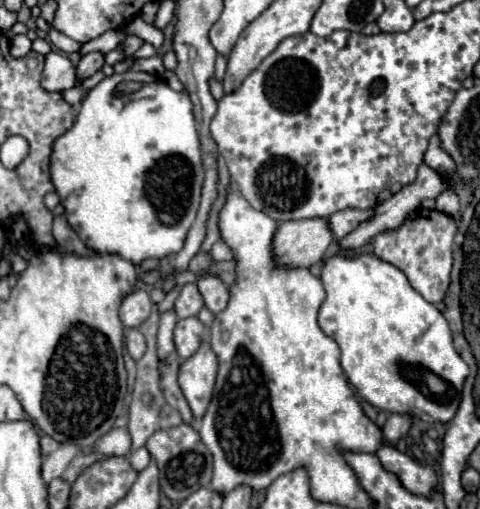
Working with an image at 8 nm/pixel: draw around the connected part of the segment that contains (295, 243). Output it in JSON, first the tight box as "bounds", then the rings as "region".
{"bounds":[274,219,334,267],"region":[[[294,219],[280,223],[274,237],[274,255],[290,267],[320,263],[334,233],[328,219]]]}

